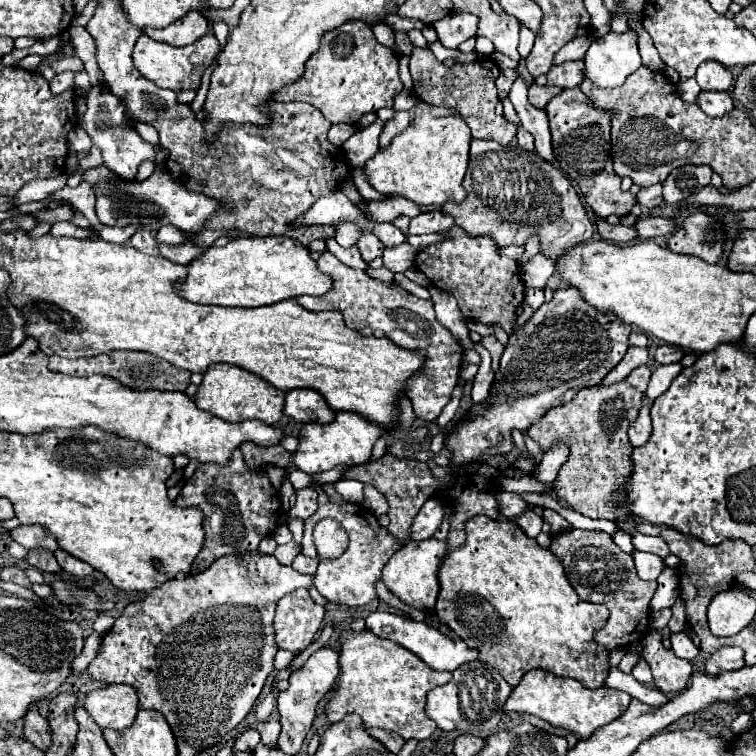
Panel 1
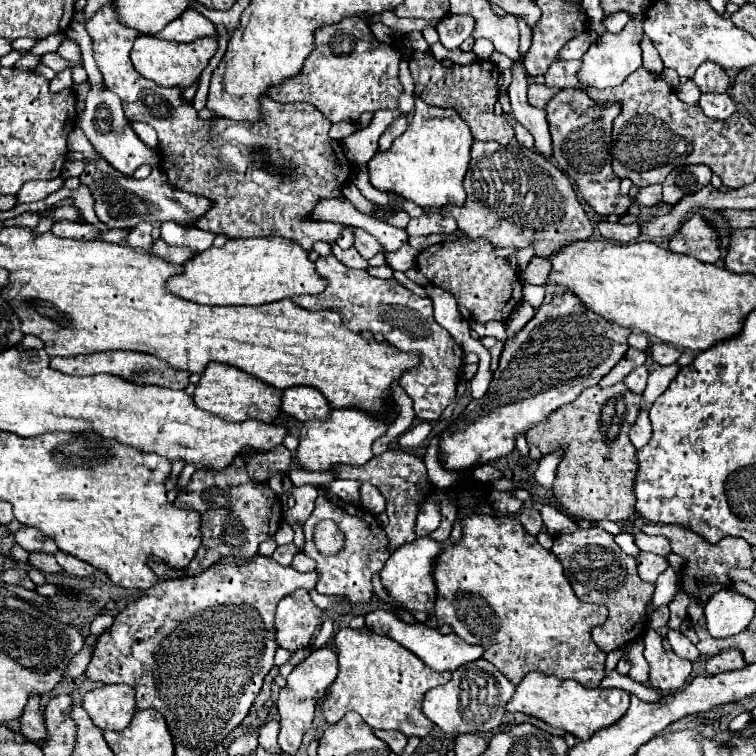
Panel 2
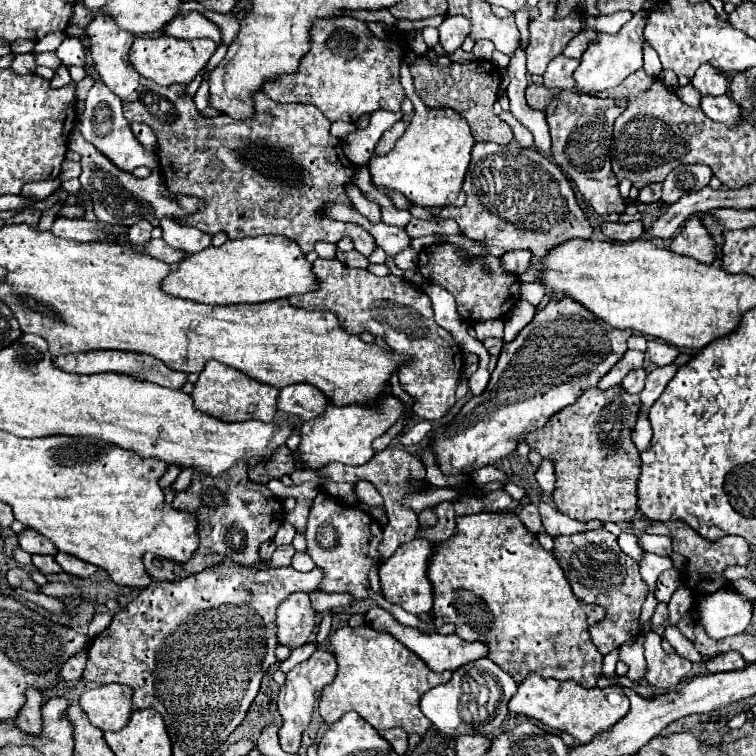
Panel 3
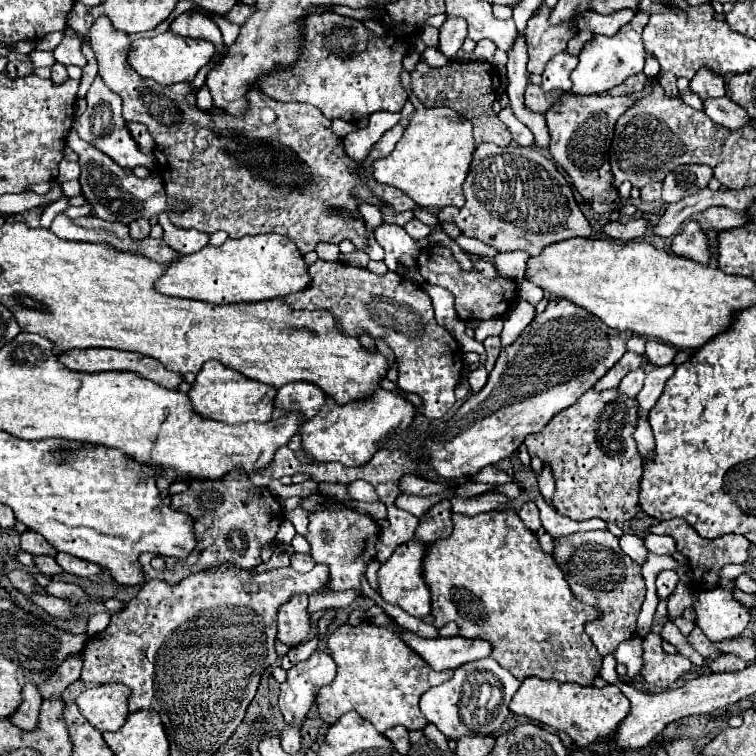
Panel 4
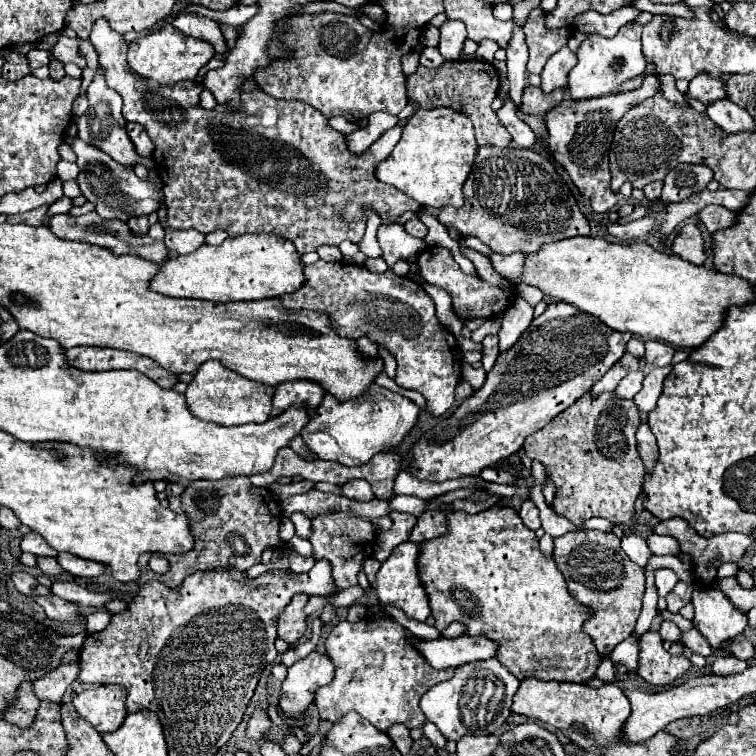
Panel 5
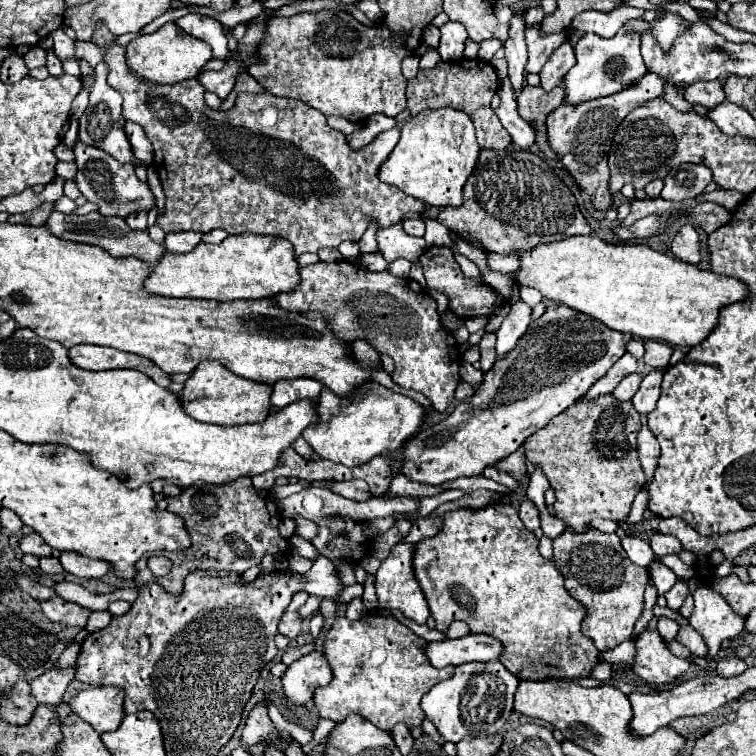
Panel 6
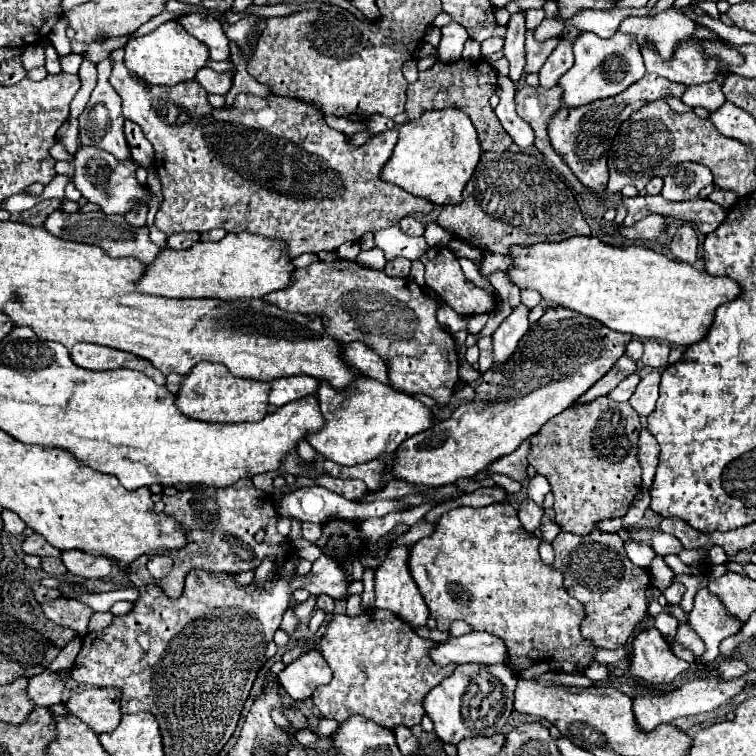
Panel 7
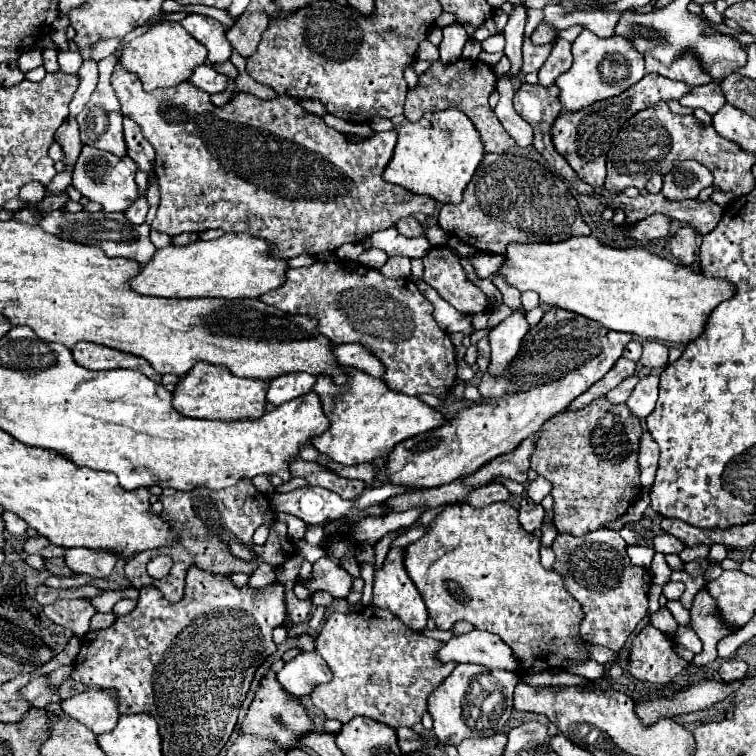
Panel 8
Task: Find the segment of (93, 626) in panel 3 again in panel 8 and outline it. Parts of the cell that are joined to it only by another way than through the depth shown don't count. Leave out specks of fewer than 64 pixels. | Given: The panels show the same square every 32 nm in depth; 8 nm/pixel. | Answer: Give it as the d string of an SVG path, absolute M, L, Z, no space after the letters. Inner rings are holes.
M96 612L96 614L92 616L92 620L90 620L90 630L104 630L104 628L112 626L114 618L116 618L116 616L114 616L112 612L108 612L108 614Z

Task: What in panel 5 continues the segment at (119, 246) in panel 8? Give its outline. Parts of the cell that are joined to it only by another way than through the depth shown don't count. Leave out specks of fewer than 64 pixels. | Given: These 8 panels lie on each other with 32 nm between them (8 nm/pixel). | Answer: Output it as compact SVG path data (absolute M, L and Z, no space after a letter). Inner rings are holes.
M90 212L86 216L78 216L78 218L74 218L70 214L58 214L58 216L52 218L52 232L58 238L64 238L64 240L98 244L98 246L104 246L108 250L112 248L112 252L116 252L116 254L136 254L136 256L142 256L142 258L146 258L150 262L156 262L156 264L162 264L164 260L170 258L170 250L164 246L164 242L152 240L150 236L134 236L124 222L104 220L96 212Z

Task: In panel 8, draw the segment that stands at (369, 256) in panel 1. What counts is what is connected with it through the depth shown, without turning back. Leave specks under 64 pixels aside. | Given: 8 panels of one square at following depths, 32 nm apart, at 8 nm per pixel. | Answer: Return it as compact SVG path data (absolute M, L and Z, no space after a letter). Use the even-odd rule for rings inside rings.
M120 62L116 64L110 82L112 82L114 90L116 90L116 96L118 96L120 104L122 104L122 114L128 116L130 120L134 120L142 128L144 138L156 150L154 172L156 172L158 182L160 182L162 202L158 206L158 212L156 212L156 218L152 222L152 228L158 230L158 232L164 232L164 234L170 234L170 236L176 236L176 234L182 234L182 232L204 232L204 230L210 230L210 228L222 228L224 232L248 232L252 236L260 236L260 238L276 244L274 256L294 258L294 256L300 256L300 254L318 256L322 252L334 252L344 242L362 242L366 236L370 236L370 234L374 234L378 230L394 226L404 216L410 216L410 214L416 214L416 212L422 212L422 214L432 214L434 212L436 202L432 198L406 192L402 186L396 186L396 184L390 184L390 182L382 180L382 172L384 172L386 164L390 162L392 150L396 146L396 130L378 132L372 138L356 144L356 142L350 142L342 132L336 132L336 130L328 128L320 116L306 112L300 106L298 100L292 100L288 96L284 96L284 98L278 96L274 100L260 100L260 98L256 98L252 94L236 94L226 106L218 108L218 106L214 106L210 102L210 98L208 98L208 94L204 90L194 88L194 84L188 84L188 82L172 86L172 88L158 88L158 90L152 90L152 92L144 92L142 84L140 84L140 78L136 74L126 72L126 68Z

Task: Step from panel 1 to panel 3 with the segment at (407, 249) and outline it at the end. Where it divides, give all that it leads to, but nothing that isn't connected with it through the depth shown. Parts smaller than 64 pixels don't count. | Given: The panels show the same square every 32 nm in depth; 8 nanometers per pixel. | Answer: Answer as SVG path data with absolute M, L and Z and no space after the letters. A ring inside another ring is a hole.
M406 248L406 250L402 250L400 254L394 256L394 264L396 264L396 268L400 268L400 270L416 268L416 256L418 256L418 252L416 252L414 248Z

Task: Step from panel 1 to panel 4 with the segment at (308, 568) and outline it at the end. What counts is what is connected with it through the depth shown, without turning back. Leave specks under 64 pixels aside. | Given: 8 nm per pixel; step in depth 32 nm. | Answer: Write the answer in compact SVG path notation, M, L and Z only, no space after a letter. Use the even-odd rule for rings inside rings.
M294 554L292 556L292 568L298 570L298 572L308 572L314 568L316 562L312 562L312 556L308 554Z

